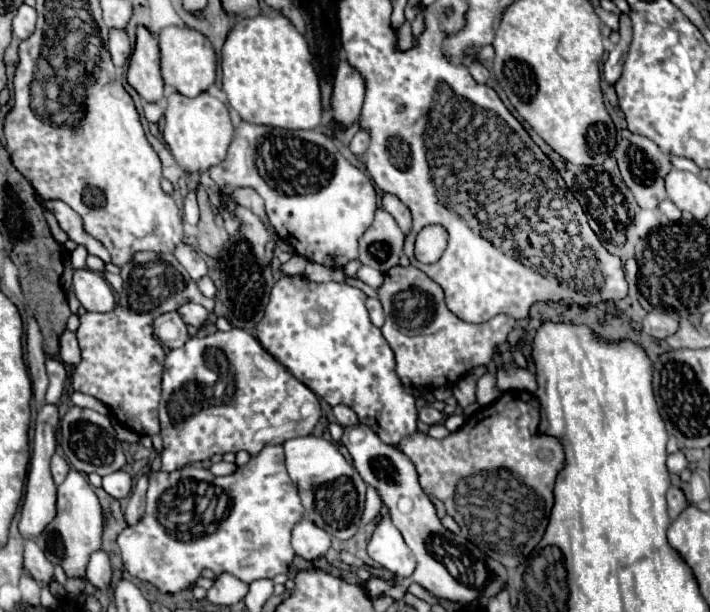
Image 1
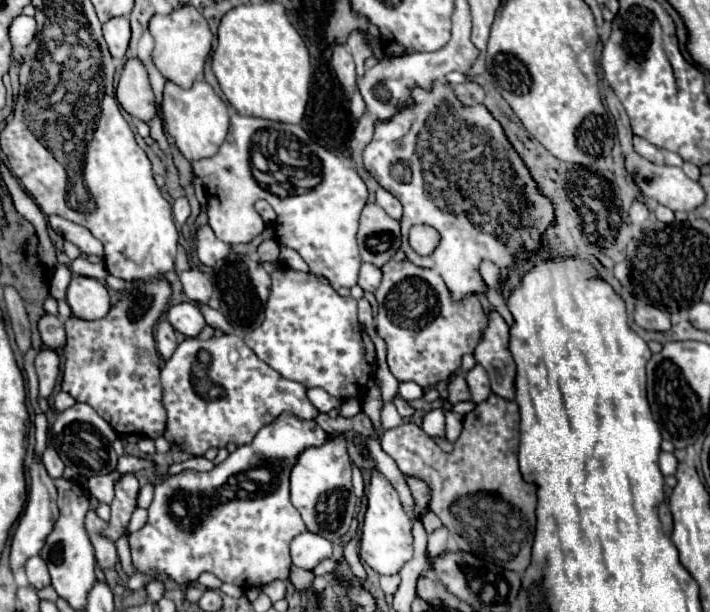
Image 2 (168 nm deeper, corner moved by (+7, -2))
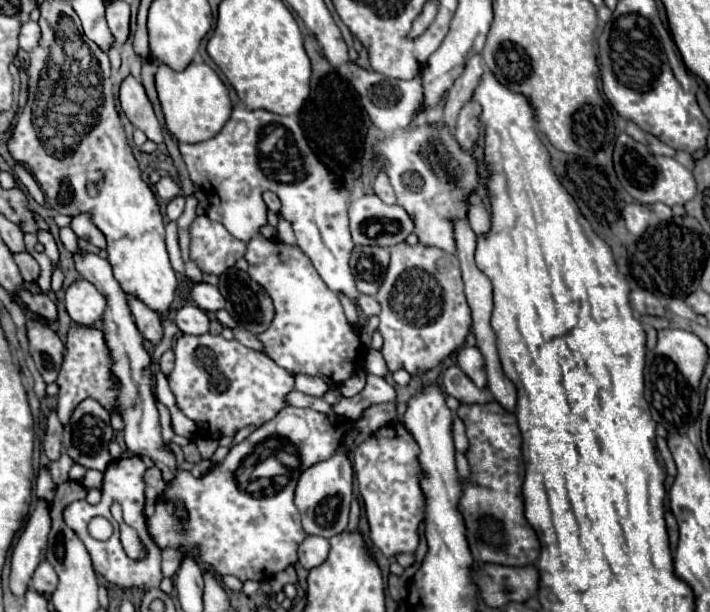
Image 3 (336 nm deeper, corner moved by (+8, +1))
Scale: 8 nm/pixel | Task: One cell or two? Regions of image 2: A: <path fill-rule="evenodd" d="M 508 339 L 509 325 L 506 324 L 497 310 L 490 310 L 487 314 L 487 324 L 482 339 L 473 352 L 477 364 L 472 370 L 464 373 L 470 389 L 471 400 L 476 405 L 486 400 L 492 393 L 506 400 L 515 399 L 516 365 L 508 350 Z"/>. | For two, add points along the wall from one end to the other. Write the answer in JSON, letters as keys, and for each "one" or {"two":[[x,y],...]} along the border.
{"A":{"two":[[477,363],[485,370],[493,392]]}}

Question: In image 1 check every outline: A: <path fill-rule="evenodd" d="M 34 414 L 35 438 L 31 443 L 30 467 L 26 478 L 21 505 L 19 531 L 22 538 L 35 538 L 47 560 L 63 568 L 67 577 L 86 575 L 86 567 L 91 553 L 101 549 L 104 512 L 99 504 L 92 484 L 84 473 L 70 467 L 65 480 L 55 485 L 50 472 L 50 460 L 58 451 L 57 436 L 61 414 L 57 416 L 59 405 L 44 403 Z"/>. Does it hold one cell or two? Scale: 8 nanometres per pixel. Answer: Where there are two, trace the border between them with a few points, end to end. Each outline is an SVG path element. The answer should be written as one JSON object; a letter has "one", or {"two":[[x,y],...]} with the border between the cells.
{"A":{"two":[[57,485],[54,516],[34,537]]}}

